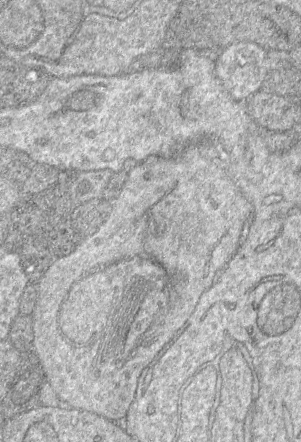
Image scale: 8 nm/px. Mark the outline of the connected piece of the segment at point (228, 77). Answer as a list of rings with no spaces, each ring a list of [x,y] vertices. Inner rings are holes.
[[[254,42],[232,44],[218,53],[215,75],[230,96],[246,102],[262,84],[272,69],[269,49]]]

